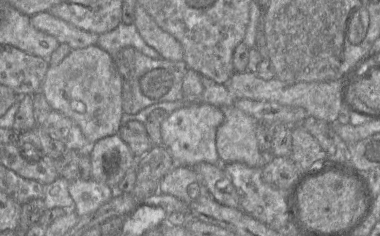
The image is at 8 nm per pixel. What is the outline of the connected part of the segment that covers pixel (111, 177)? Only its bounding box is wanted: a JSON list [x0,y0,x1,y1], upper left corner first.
[88,134,136,186]

